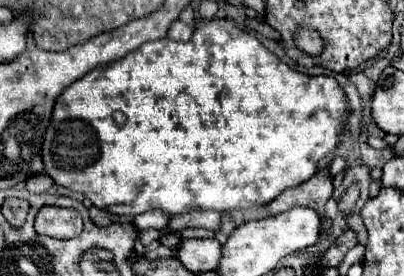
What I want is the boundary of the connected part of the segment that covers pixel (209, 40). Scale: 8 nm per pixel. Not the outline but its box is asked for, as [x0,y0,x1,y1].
[41,19,347,215]

